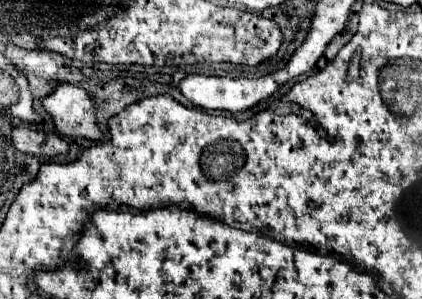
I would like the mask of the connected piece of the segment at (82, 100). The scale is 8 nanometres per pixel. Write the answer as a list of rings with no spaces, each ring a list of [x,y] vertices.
[[[59,83],[49,95],[41,99],[41,105],[51,115],[55,129],[61,135],[85,137],[91,141],[103,139],[103,133],[95,121],[93,101],[85,89],[69,83]]]

